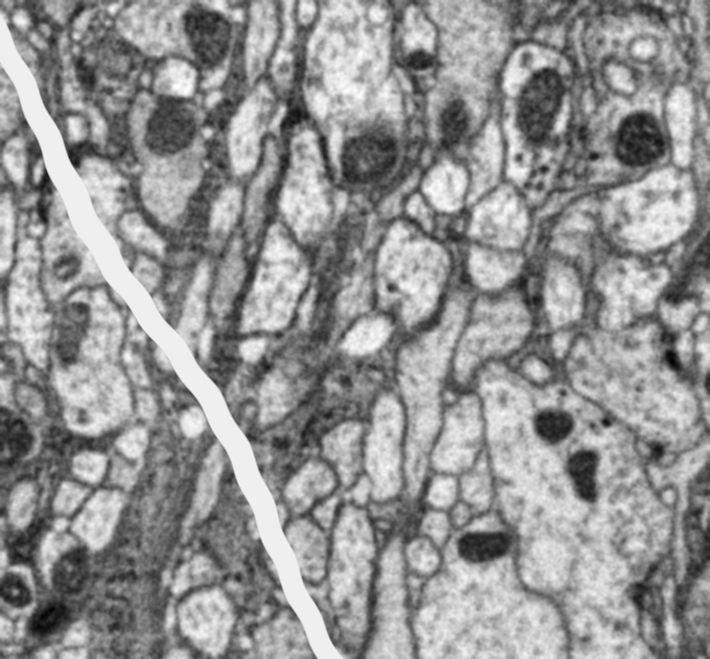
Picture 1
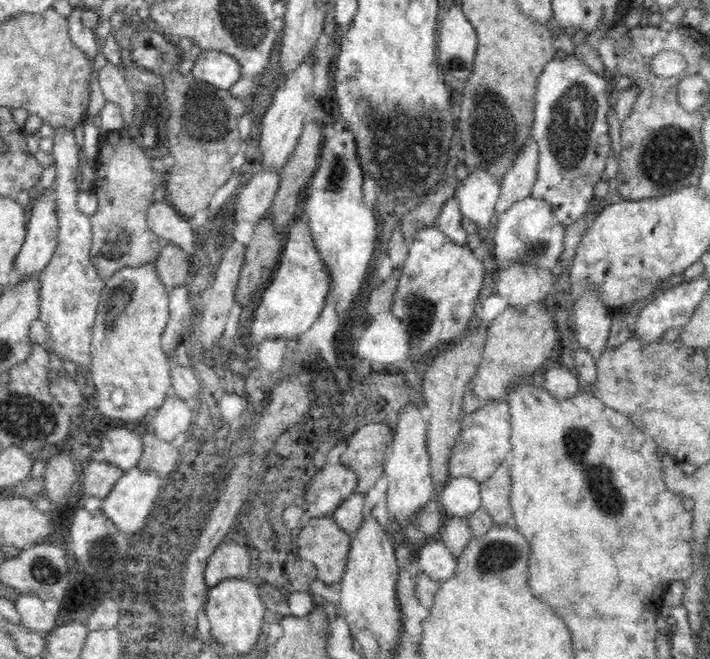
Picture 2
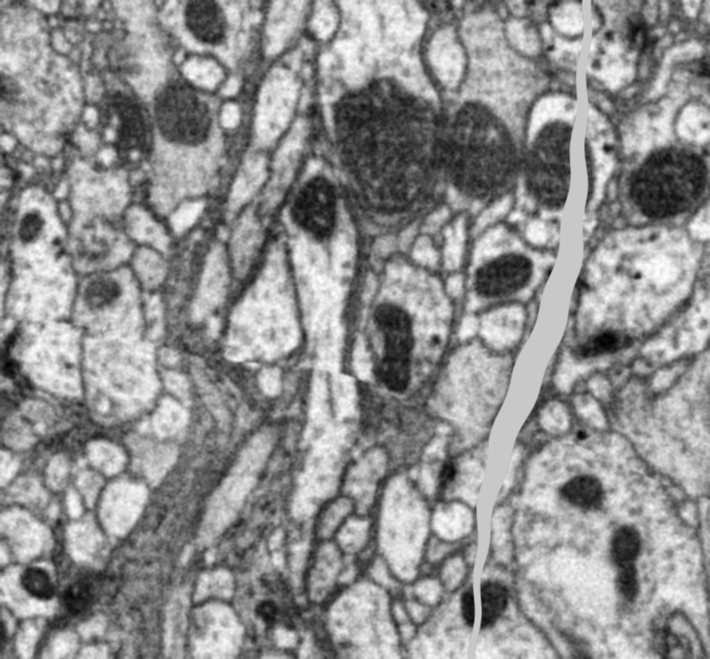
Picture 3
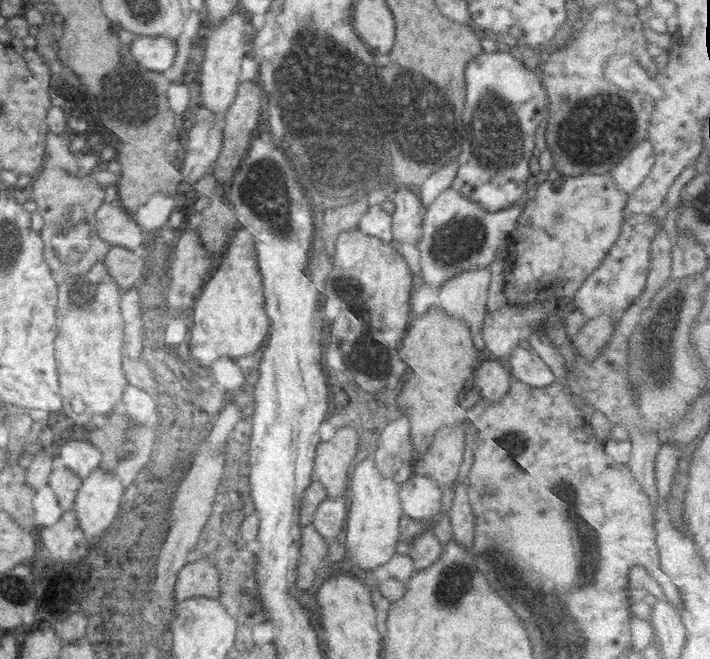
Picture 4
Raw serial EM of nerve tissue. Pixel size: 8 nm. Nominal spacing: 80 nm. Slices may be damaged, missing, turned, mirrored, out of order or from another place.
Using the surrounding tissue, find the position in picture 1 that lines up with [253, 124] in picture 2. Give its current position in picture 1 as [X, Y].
[219, 127]

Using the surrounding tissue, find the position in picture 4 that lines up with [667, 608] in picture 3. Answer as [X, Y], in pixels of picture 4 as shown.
[628, 563]

